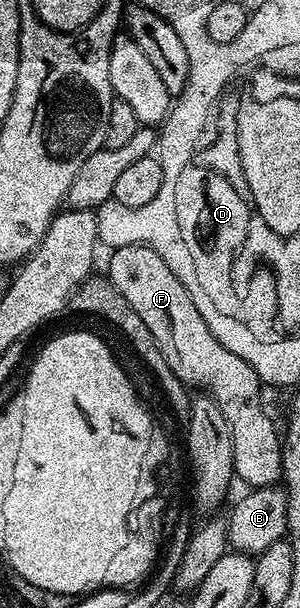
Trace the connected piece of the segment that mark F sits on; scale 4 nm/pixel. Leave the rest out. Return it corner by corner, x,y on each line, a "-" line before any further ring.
131,244
115,249
109,256
112,257
108,260
107,280
146,322
174,374
183,384
203,390
211,396
218,410
222,410
222,418
226,418
232,439
235,479
237,476
245,480
249,489
275,485
282,476
282,436
279,431
276,433
271,418
264,413
258,374
245,360
218,342
216,335
206,326
202,314
198,314
186,286
178,282
174,270
162,262
153,248
145,244

